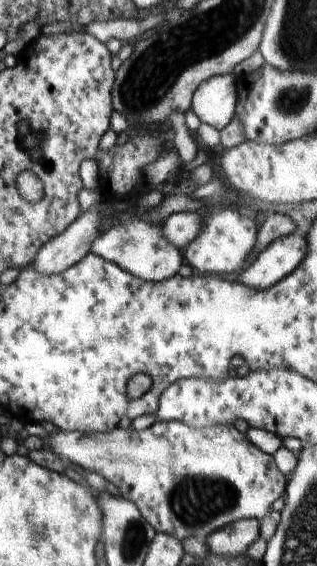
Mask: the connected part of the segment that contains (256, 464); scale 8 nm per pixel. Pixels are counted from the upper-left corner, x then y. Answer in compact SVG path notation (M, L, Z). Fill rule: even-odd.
M155 420L152 425L139 431L135 430L133 427L122 429L119 426L112 429L109 433L82 434L79 432L64 432L63 430L59 430L56 434L49 433L49 437L44 440L43 447L49 449L55 453L55 455L59 455L63 461L70 461L72 465L79 465L79 467L83 467L83 469L88 472L94 471L95 473L99 473L107 482L113 483L121 496L130 499L139 508L144 520L147 521L156 532L172 535L180 542L189 536L196 537L198 540L203 541L213 532L231 525L234 521L246 519L265 520L272 511L271 505L273 505L273 502L280 495L284 495L284 489L289 480L286 475L283 475L278 470L274 462L274 457L271 454L266 454L247 440L245 433L237 430L233 424L211 424L207 427L197 429L186 426L177 420Z

